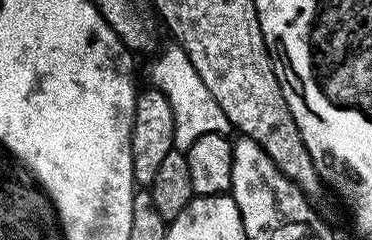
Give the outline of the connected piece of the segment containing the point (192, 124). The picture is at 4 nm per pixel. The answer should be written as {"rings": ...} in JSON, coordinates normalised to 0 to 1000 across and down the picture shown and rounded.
{"rings":[[[457,179],[457,192],[441,204],[444,196],[409,246],[417,250],[403,279],[401,350],[430,375],[462,442],[468,617],[500,633],[540,563],[602,558],[616,567],[626,521],[602,479],[581,413],[570,408],[570,388],[548,354],[538,313],[527,304],[503,221],[473,179]]]}

